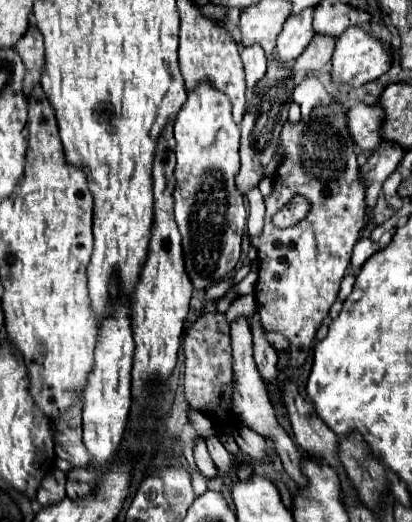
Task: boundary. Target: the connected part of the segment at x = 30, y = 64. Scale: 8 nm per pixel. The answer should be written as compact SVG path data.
M31 22L27 36L23 36L17 42L17 52L23 58L25 64L25 78L23 78L23 92L33 92L33 88L41 80L41 70L45 62L45 48L43 48L43 36L39 34L37 26Z

